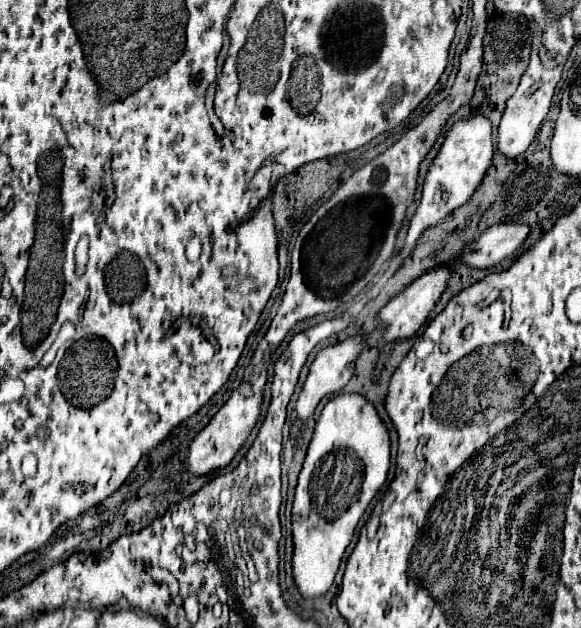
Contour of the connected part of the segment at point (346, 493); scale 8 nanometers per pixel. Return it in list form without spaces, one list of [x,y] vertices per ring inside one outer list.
[[[336,395],[316,423],[306,461],[298,475],[292,507],[292,575],[304,597],[324,595],[366,507],[390,469],[390,435],[374,405],[362,395]]]

